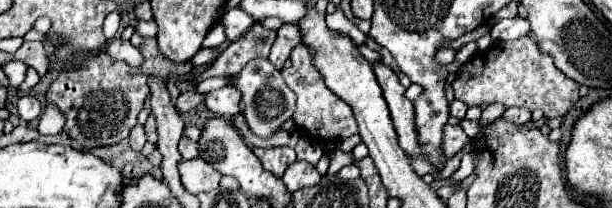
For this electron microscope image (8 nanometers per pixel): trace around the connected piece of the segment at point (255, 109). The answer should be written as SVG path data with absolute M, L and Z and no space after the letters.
M252 59L248 61L248 65L234 77L232 83L228 83L226 77L214 77L214 79L204 79L202 83L198 83L198 91L206 93L208 89L220 89L224 85L236 85L236 89L242 93L242 113L246 119L246 125L250 127L250 131L254 131L254 135L268 139L272 137L276 131L282 129L282 125L292 119L294 111L296 111L296 95L292 93L292 89L286 87L282 73L268 61L268 59Z

